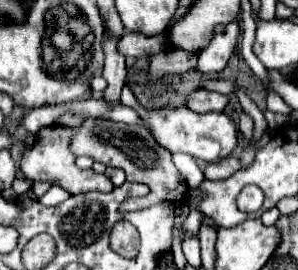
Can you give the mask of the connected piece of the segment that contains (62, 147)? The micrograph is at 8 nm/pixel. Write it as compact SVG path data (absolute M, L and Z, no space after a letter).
M58 123L40 129L36 133L34 145L22 157L20 169L22 169L24 177L30 179L30 181L50 181L52 185L58 185L58 187L66 189L70 195L88 193L88 191L110 193L114 189L114 185L112 185L112 181L106 175L96 173L92 169L84 171L84 169L76 167L76 155L70 149L70 141L72 141L74 133L76 133L74 127L66 127L66 125L58 125Z

